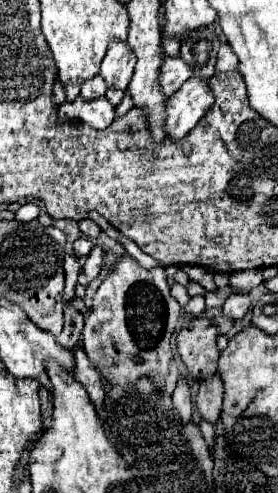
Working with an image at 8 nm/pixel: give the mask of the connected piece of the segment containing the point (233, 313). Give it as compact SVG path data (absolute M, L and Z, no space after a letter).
M234 294L234 296L230 296L230 298L224 302L222 314L224 314L226 318L238 320L238 318L242 318L242 316L248 312L248 308L250 308L250 298L248 298L246 294Z

